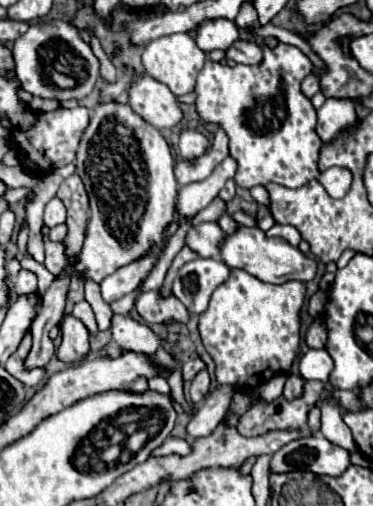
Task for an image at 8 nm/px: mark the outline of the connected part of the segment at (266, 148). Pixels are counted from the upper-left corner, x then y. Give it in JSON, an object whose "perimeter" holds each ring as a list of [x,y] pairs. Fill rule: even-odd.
{"perimeter":[[[257,38],[255,42],[263,50],[263,60],[255,66],[235,64],[235,68],[229,68],[223,64],[211,62],[211,60],[205,62],[203,70],[197,76],[197,84],[195,84],[195,94],[197,94],[195,108],[197,108],[199,118],[205,124],[215,124],[215,126],[225,130],[225,134],[229,138],[229,156],[237,162],[237,172],[233,178],[237,182],[237,186],[253,188],[257,184],[265,186],[269,182],[275,182],[275,184],[281,184],[285,188],[301,188],[319,176],[317,158],[319,158],[319,148],[321,148],[321,138],[315,132],[315,124],[317,124],[315,108],[313,108],[311,100],[301,92],[301,80],[313,72],[313,64],[295,46],[277,42],[277,46],[271,48],[263,42],[263,38]],[[269,100],[273,100],[273,110],[283,108],[283,114],[277,116],[281,126],[279,126],[279,130],[271,130],[267,134],[257,134],[245,124],[245,112],[251,110],[255,106],[255,102],[269,102]]]}

